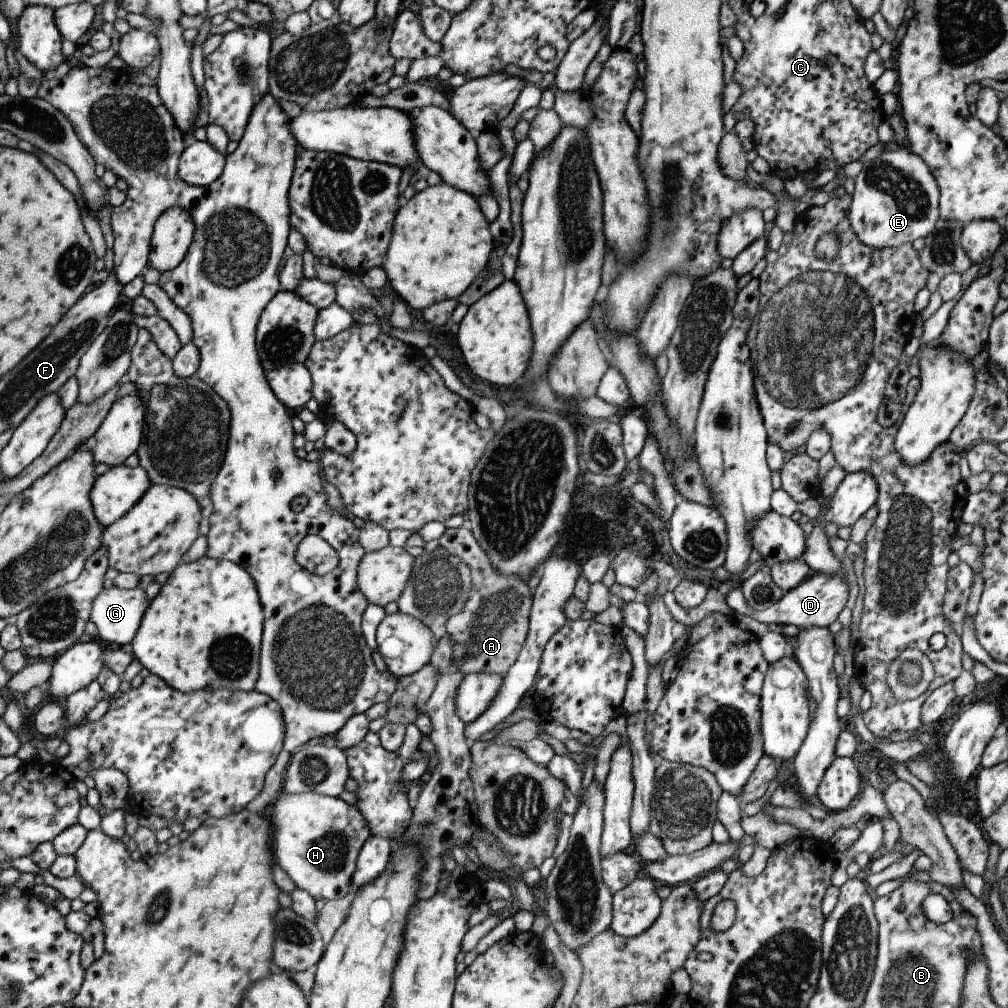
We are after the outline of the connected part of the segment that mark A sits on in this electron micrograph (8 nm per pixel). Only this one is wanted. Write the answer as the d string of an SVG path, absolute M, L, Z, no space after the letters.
M467 525L445 530L440 548L460 557L471 570L472 588L463 609L446 622L453 642L455 665L465 674L498 673L504 676L516 662L529 631L533 595L527 582L516 575L500 574Z

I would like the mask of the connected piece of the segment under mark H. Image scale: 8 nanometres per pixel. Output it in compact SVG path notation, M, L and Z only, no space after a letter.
M312 791L302 794L284 794L282 798L278 797L278 801L274 804L272 808L272 826L274 826L274 832L271 830L271 847L274 848L273 854L278 858L278 866L282 866L286 870L286 874L294 881L298 889L305 890L310 896L313 896L315 900L322 898L322 900L329 901L330 899L336 900L341 899L343 896L348 894L351 888L351 882L353 879L353 874L355 871L355 864L357 861L358 853L362 848L366 839L371 835L370 827L367 825L367 820L363 817L360 809L356 805L351 805L350 803L344 802L340 797L329 797L326 795L319 795Z

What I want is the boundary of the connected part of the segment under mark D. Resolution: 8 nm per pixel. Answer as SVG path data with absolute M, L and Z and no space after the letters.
M813 572L798 586L783 593L778 602L770 605L766 610L753 610L750 615L744 615L766 624L794 624L799 629L809 629L813 626L828 627L837 620L840 612L844 610L848 592L848 583L840 573L829 575Z

